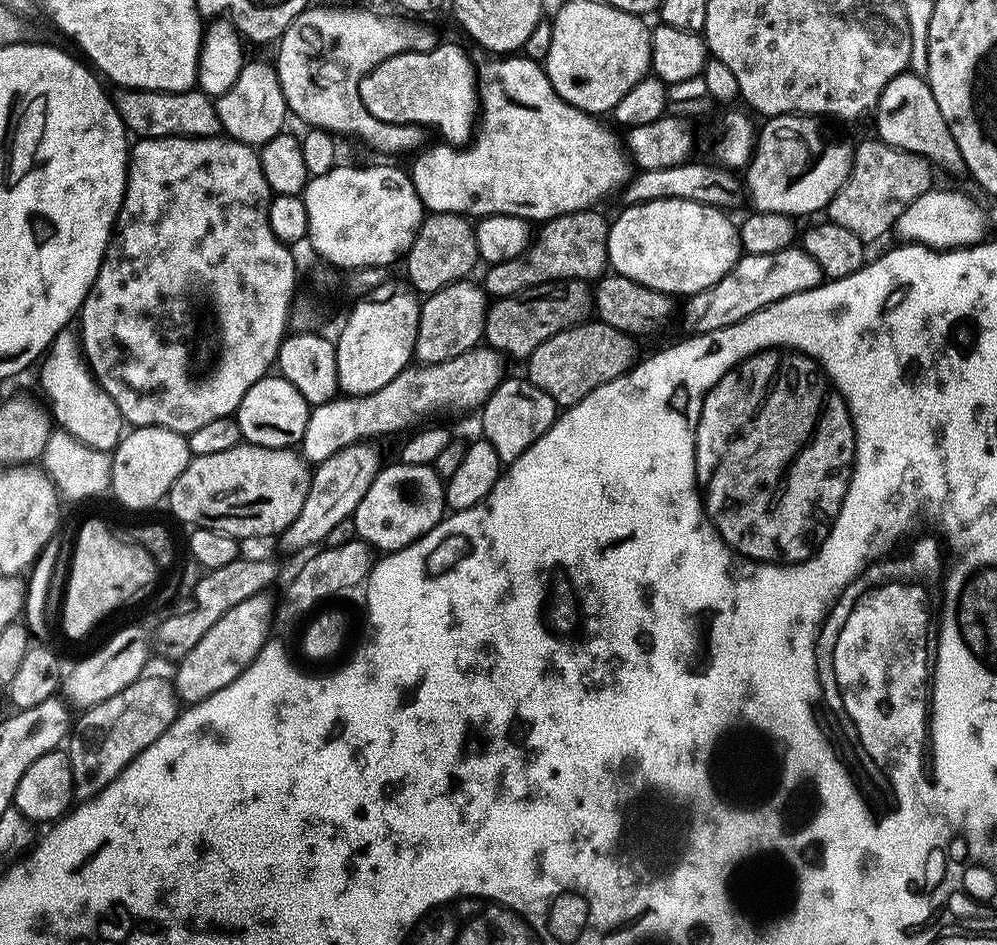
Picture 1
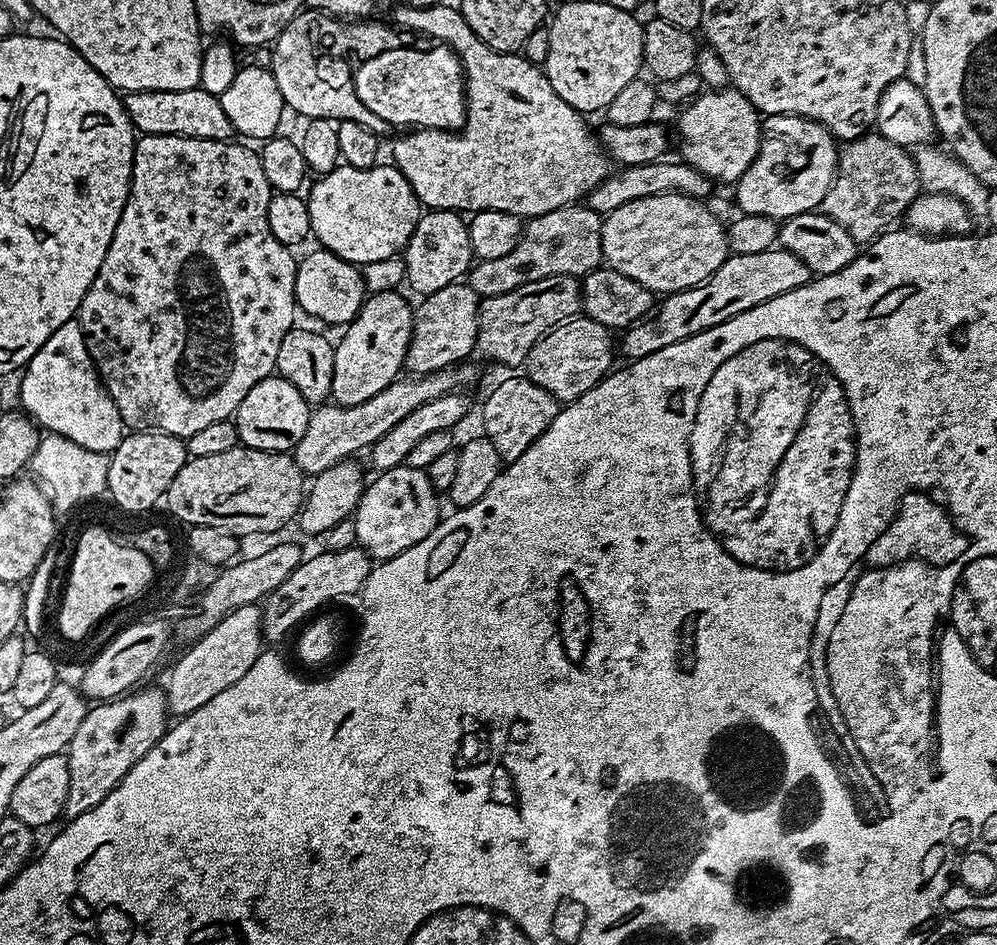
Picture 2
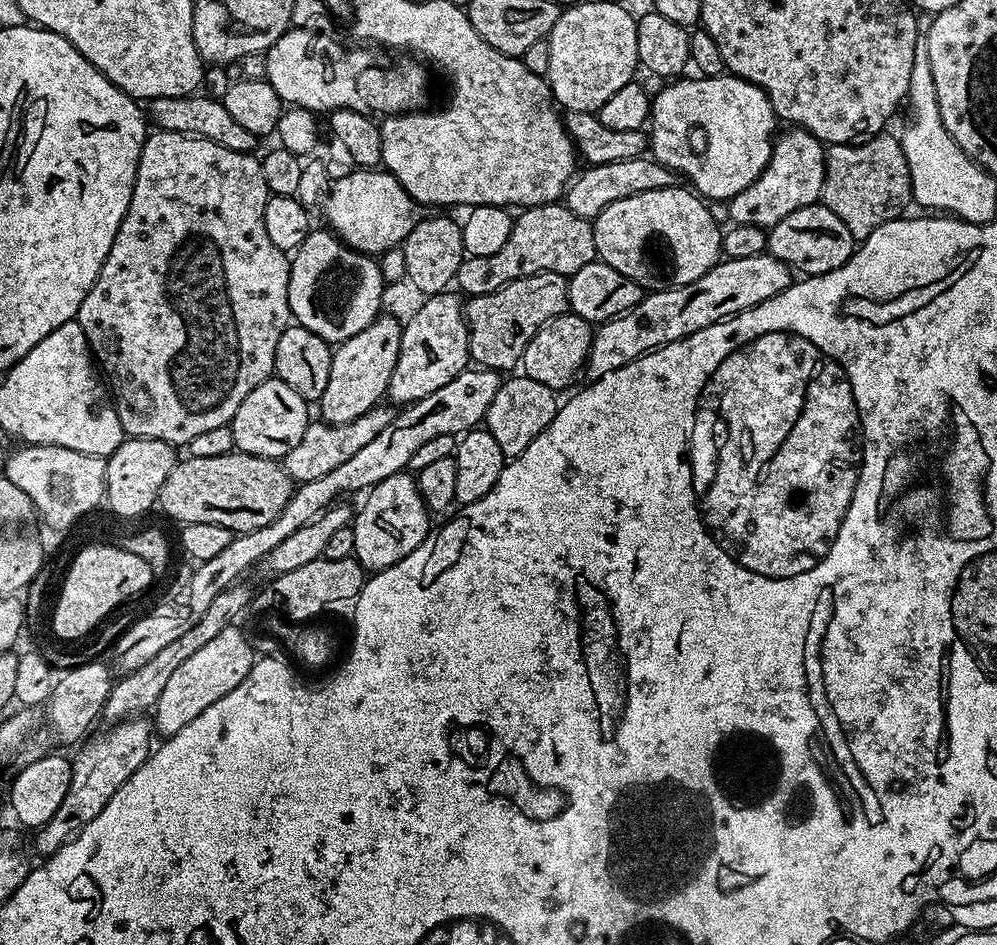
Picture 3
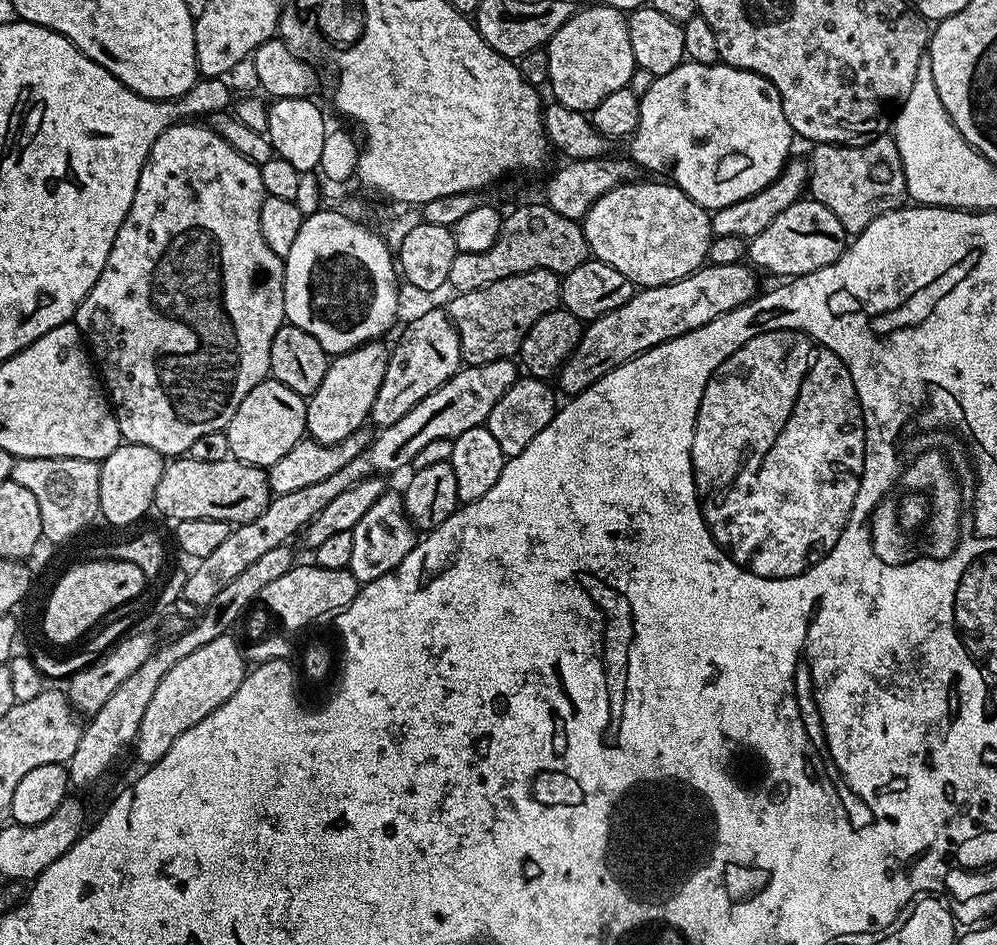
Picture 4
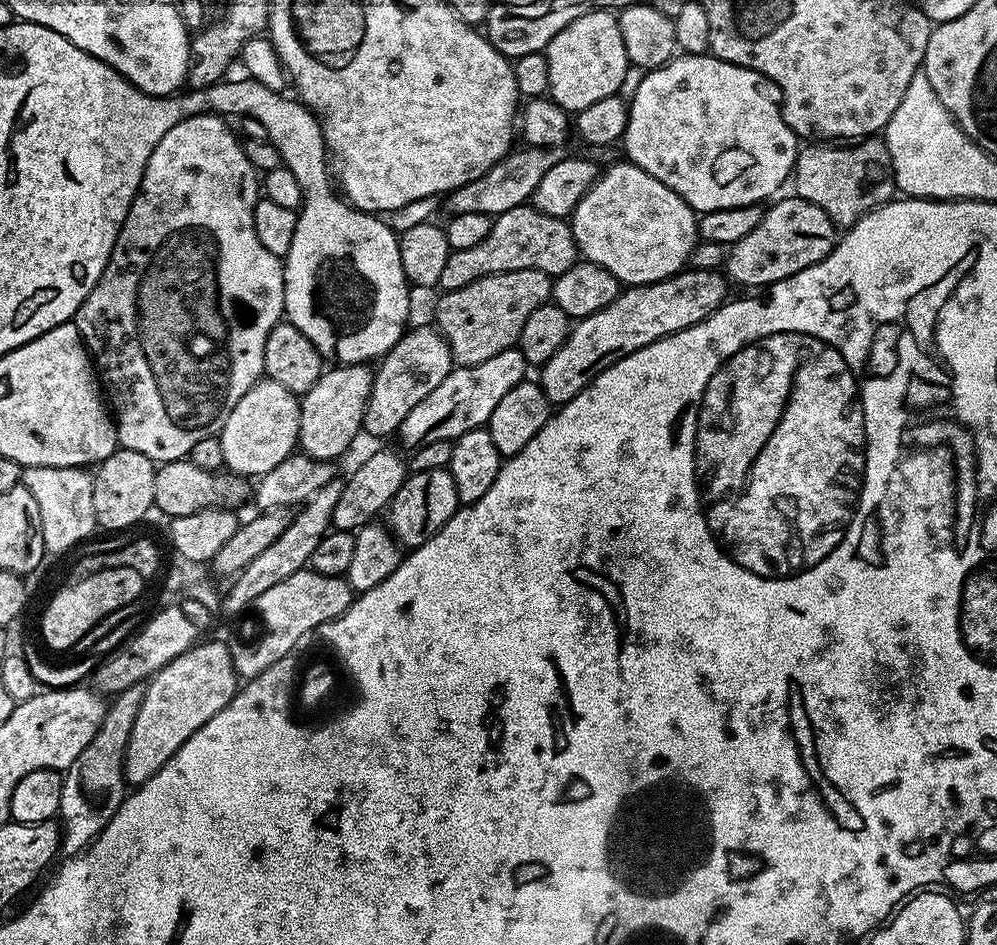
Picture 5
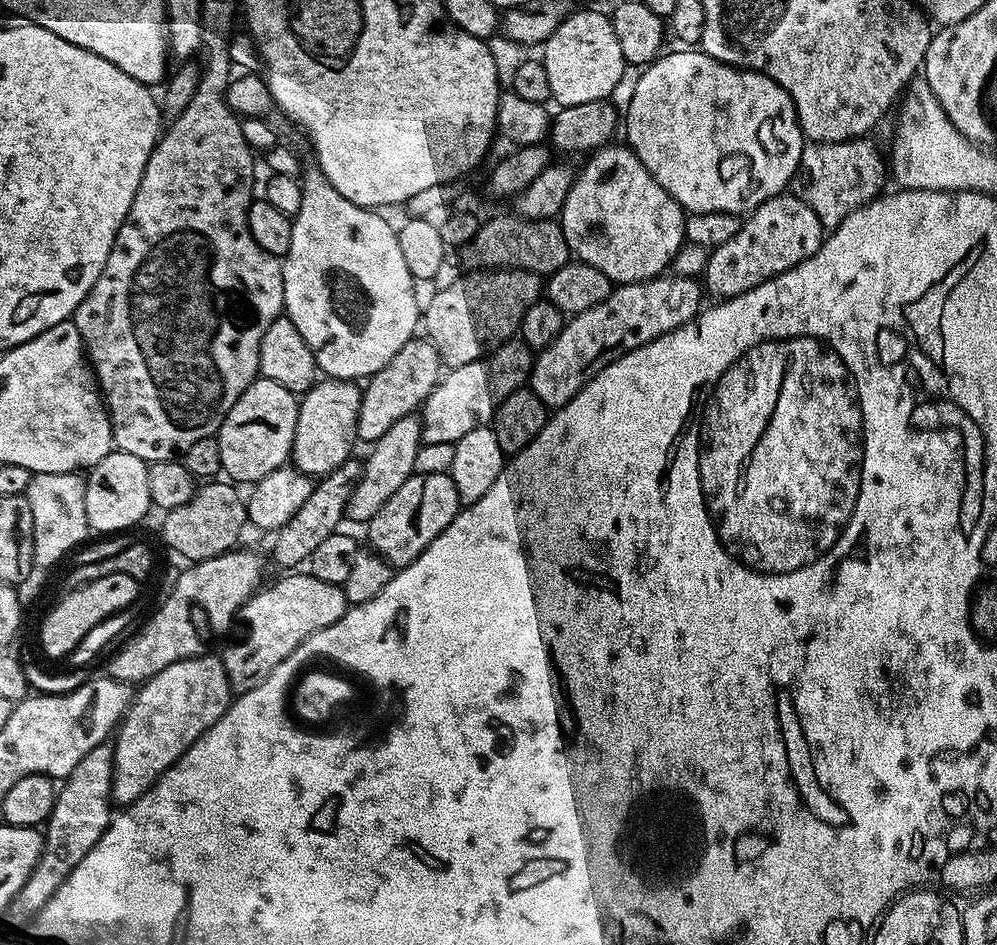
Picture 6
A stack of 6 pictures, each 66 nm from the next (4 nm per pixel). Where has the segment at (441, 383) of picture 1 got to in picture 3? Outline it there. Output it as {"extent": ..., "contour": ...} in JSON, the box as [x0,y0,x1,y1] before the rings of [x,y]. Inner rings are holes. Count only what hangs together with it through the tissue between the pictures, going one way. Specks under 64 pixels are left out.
{"extent":[282,406,394,484],"contour":[[[377,406],[362,414],[362,418],[354,418],[349,424],[325,424],[323,422],[309,423],[307,430],[302,434],[302,442],[294,446],[282,458],[284,471],[296,484],[314,482],[314,478],[322,478],[322,474],[330,474],[334,466],[342,466],[356,451],[362,450],[374,439],[374,434],[382,434],[386,426],[392,421],[394,412],[391,407]]]}

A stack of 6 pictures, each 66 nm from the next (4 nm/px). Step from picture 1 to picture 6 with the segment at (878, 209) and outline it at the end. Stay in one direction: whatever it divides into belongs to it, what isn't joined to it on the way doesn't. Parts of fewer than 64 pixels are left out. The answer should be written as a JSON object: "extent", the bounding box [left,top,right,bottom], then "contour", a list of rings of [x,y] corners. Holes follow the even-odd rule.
{"extent":[794,138,886,229],"contour":[[[857,138],[837,144],[805,143],[800,167],[794,177],[794,192],[806,206],[810,206],[810,210],[814,210],[814,214],[818,214],[818,222],[822,222],[824,229],[837,228],[848,215],[885,191],[886,160],[880,157],[879,150],[870,141]]]}

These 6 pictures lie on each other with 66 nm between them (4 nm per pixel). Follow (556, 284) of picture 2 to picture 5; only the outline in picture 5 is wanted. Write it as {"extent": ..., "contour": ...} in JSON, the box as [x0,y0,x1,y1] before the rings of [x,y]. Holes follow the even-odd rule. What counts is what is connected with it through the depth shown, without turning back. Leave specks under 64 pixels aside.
{"extent":[435,270,553,368],"contour":[[[510,270],[478,278],[470,286],[450,290],[436,304],[435,327],[450,346],[453,361],[461,368],[478,366],[502,350],[520,343],[522,326],[538,306],[552,300],[553,277],[542,270]]]}

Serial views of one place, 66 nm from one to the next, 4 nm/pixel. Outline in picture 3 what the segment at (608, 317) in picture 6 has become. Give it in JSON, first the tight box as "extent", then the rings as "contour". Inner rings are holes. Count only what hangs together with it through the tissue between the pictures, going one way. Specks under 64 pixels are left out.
{"extent":[587,254,793,381],"contour":[[[761,254],[754,258],[724,258],[694,282],[649,291],[638,306],[615,316],[613,320],[604,321],[595,329],[592,345],[588,348],[587,379],[594,381],[602,378],[647,352],[653,352],[655,348],[685,340],[698,330],[706,330],[706,326],[718,324],[729,316],[737,316],[782,294],[793,282],[793,269],[778,258]]]}

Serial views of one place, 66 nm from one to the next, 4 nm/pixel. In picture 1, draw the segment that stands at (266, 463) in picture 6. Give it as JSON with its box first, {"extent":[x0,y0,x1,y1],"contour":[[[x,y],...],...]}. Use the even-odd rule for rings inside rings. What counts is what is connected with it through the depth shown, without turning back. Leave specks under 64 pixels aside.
{"extent":[234,374,310,448],"contour":[[[266,374],[246,390],[234,415],[240,435],[247,443],[267,448],[292,448],[303,441],[309,411],[310,405],[289,380],[279,374]]]}

